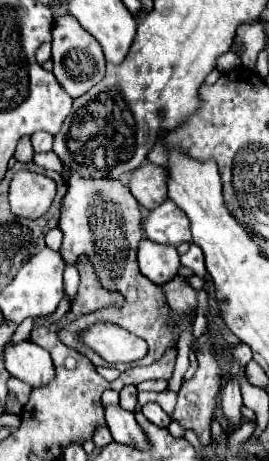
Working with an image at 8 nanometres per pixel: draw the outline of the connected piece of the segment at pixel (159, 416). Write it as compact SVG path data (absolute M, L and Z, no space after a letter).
M146 403L144 407L142 407L142 413L144 413L144 417L148 419L148 421L152 421L154 425L160 425L160 427L168 427L170 425L170 415L168 413L164 413L164 409L158 405L158 403Z

